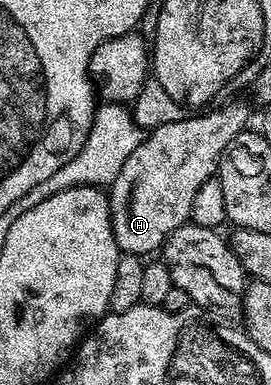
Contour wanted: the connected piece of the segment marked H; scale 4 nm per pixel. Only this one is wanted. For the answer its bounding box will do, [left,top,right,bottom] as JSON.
[109,102,251,256]

